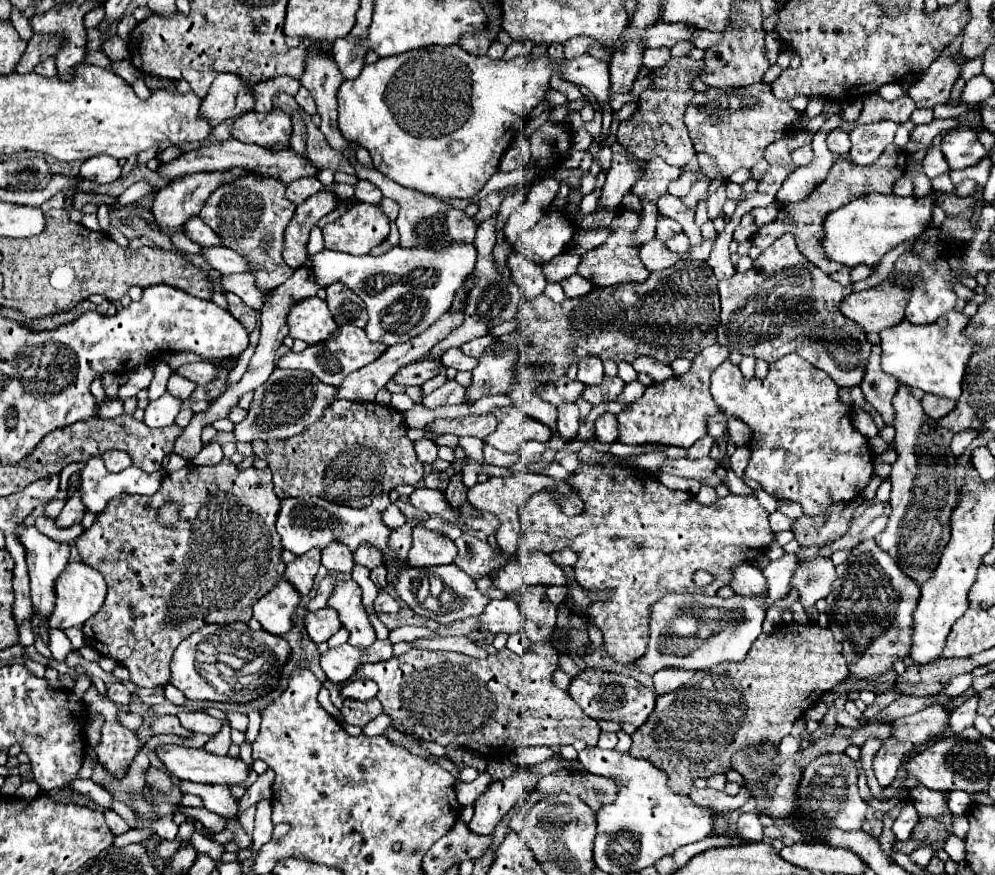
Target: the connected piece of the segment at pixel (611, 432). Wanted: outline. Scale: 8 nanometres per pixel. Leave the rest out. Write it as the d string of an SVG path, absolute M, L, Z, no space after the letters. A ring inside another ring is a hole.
M605 412L595 420L595 440L599 442L615 442L619 438L619 424L617 424L617 414Z

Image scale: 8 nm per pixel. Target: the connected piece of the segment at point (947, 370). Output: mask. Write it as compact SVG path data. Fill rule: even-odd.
M951 312L927 326L915 326L907 320L881 334L881 366L883 372L897 378L905 386L921 388L941 398L959 398L961 384L969 360L975 354L975 340L963 334L969 318L963 312Z

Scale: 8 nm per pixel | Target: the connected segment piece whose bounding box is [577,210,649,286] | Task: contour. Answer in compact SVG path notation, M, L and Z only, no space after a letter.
M621 210L611 224L615 234L603 246L599 246L599 248L581 256L581 264L577 268L577 274L581 274L583 278L591 278L597 286L617 286L617 284L623 284L623 282L643 282L643 280L647 280L649 270L639 260L637 244L631 242L631 234L639 226L639 220L641 220L641 216L637 212Z

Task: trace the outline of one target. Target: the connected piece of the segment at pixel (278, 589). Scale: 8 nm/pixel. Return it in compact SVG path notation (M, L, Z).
M283 576L281 582L275 586L275 590L271 590L269 594L265 594L263 598L259 598L255 602L253 618L259 620L263 630L281 636L281 634L289 632L289 628L293 626L291 616L295 612L295 606L299 604L299 600L301 600L301 594Z

